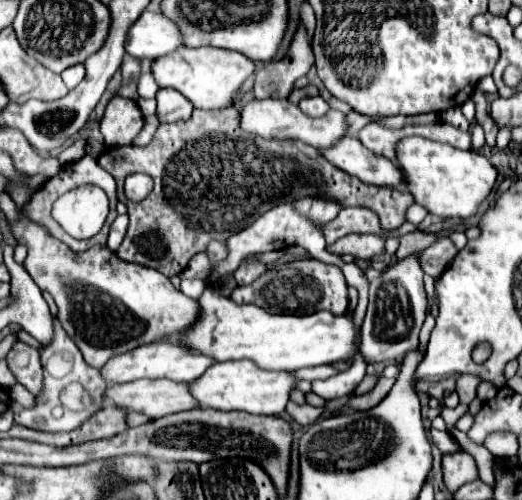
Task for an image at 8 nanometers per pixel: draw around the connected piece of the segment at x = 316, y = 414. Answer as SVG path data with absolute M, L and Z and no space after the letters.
M289 401L287 405L287 413L299 423L299 425L311 425L315 423L319 417L323 417L323 409L315 409L309 405L295 405L293 401Z

